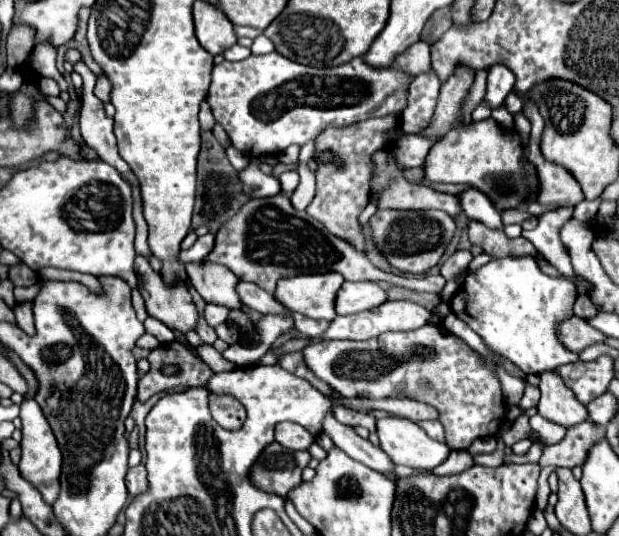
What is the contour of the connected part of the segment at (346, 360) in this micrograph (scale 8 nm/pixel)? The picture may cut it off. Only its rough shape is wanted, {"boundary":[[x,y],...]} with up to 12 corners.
{"boundary":[[437,325],[319,341],[347,397],[433,405],[449,449],[497,433],[493,365]]}

